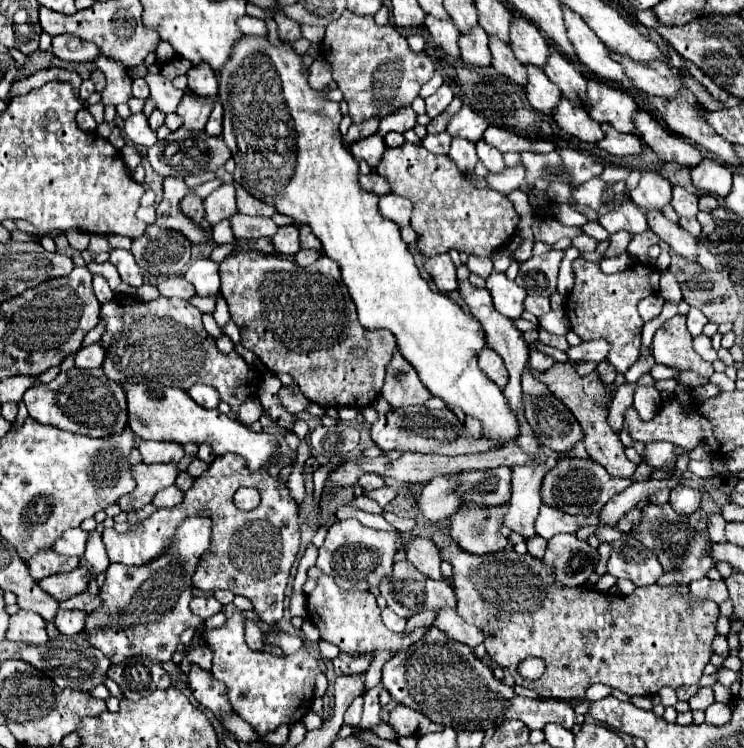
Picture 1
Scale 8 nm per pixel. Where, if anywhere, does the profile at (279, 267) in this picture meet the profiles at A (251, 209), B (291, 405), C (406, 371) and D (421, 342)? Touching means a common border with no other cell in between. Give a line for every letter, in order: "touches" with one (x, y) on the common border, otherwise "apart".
A: apart
B: touches (303, 393)
C: touches (385, 370)
D: touches (355, 304)

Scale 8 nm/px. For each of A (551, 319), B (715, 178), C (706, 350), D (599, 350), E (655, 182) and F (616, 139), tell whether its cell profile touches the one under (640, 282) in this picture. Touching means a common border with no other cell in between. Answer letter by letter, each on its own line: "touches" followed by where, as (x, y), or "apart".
A: touches (567, 319)
B: apart
C: apart
D: touches (603, 339)
E: apart
F: apart

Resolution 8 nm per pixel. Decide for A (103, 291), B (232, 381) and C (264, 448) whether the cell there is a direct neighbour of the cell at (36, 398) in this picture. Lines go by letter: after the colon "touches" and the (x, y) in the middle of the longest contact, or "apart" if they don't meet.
A: apart
B: touches (109, 377)
C: touches (126, 403)

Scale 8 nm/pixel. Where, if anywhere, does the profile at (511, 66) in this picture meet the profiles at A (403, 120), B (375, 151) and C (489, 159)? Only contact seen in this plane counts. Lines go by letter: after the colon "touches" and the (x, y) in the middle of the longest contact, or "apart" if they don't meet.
A: apart
B: apart
C: apart

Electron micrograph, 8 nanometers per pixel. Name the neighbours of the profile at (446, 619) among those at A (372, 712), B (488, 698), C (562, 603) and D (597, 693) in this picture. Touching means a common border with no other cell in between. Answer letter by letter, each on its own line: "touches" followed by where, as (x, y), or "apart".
A: apart
B: touches (450, 639)
C: touches (471, 624)
D: apart

